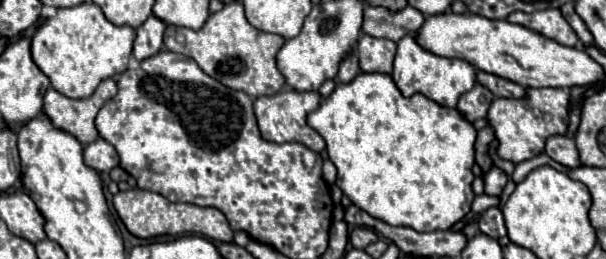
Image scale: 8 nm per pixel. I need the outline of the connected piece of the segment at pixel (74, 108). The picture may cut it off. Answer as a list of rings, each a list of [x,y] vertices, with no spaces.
[[[113,78],[103,80],[99,88],[93,92],[93,96],[81,100],[67,98],[57,90],[49,88],[45,94],[43,110],[51,118],[53,126],[73,134],[81,144],[91,144],[99,138],[99,132],[95,128],[95,116],[115,94],[117,82]]]

